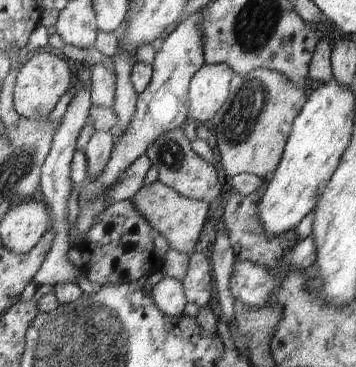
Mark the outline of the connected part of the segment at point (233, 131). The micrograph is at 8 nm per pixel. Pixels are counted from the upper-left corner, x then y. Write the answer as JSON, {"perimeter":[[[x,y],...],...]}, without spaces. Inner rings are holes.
{"perimeter":[[[258,68],[246,75],[235,74],[224,105],[212,117],[212,143],[218,145],[226,175],[254,174],[266,178],[274,173],[280,165],[294,118],[306,103],[306,93],[286,75],[272,69]]]}

